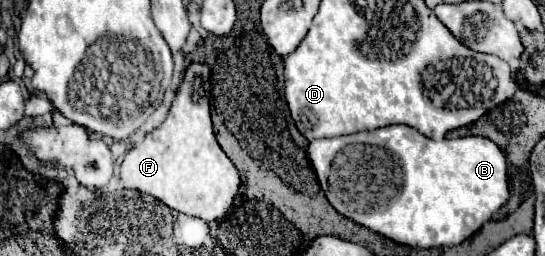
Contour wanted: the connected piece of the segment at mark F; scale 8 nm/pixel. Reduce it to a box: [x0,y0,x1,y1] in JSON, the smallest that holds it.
[121,63,241,221]

